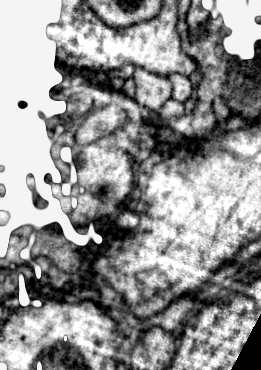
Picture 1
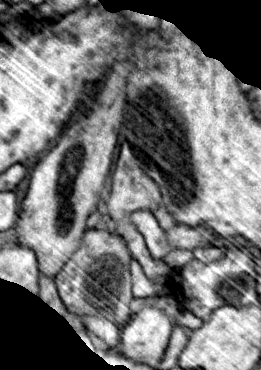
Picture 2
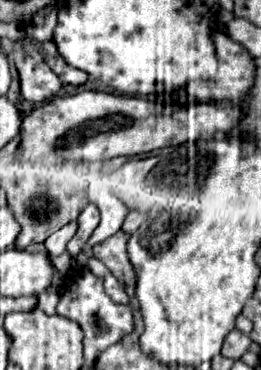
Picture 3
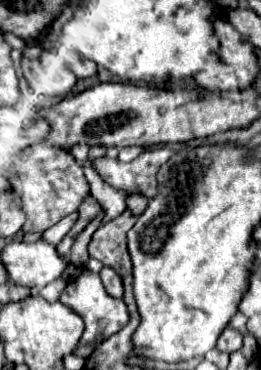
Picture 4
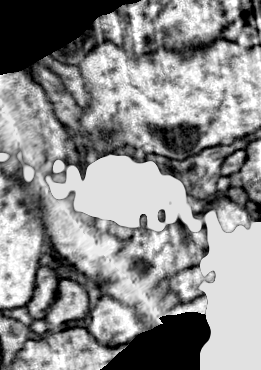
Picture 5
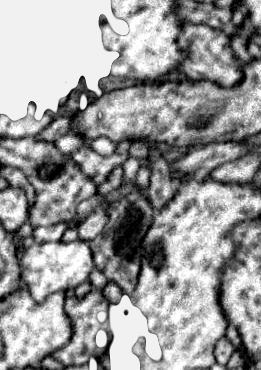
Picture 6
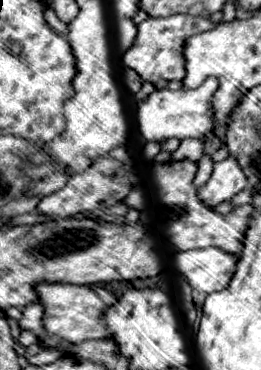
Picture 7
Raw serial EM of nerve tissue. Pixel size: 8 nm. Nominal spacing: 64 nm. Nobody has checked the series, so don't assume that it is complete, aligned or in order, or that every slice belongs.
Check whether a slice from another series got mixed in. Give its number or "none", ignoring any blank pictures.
1

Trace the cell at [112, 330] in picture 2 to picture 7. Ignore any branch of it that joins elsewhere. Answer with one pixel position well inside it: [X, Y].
[227, 180]

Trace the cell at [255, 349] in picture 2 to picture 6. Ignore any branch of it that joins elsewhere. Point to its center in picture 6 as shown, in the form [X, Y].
[19, 333]

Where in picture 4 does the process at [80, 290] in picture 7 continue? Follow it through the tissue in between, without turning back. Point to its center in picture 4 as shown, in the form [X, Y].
[239, 70]

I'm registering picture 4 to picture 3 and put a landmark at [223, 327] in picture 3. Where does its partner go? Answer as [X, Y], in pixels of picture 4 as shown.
[220, 319]

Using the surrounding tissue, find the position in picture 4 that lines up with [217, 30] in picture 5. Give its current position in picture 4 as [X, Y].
[245, 313]

